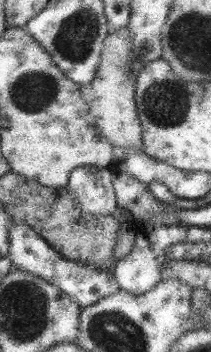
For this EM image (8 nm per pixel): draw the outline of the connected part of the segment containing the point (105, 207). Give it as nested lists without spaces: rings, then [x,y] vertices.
[[[95,165],[80,166],[70,172],[66,190],[75,198],[76,204],[81,211],[91,215],[111,215],[117,211],[117,200],[114,192],[112,171],[108,167],[98,167]]]

